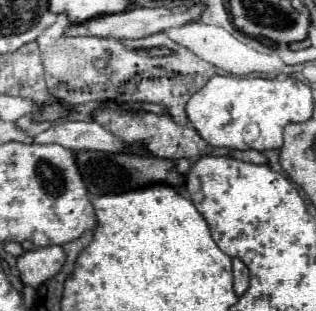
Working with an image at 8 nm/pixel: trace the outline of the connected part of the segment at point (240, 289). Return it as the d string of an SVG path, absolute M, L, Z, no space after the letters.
M237 257L233 259L233 279L235 279L235 283L233 283L235 293L237 295L243 295L247 291L247 287L249 287L249 269Z

